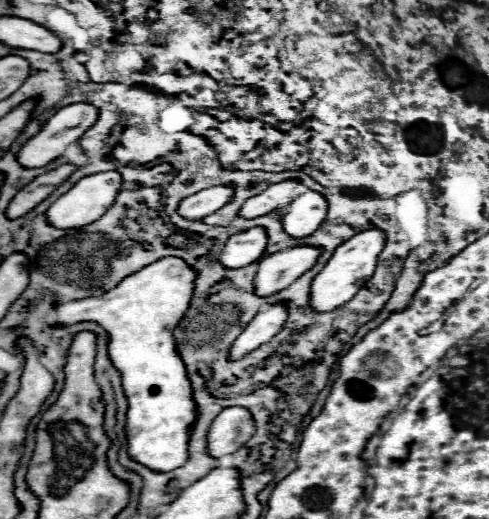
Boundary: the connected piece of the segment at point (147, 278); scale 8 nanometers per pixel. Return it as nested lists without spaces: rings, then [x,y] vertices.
[[[166,256],[126,276],[116,288],[106,290],[100,296],[90,296],[82,300],[60,300],[54,304],[54,326],[96,322],[106,330],[108,358],[122,376],[122,390],[128,400],[124,426],[128,440],[128,456],[158,474],[172,472],[184,466],[184,462],[188,460],[188,426],[192,426],[192,388],[188,386],[188,374],[184,374],[184,362],[180,362],[180,356],[174,348],[172,330],[188,310],[188,302],[192,298],[192,278],[196,278],[196,272],[182,258]]]

